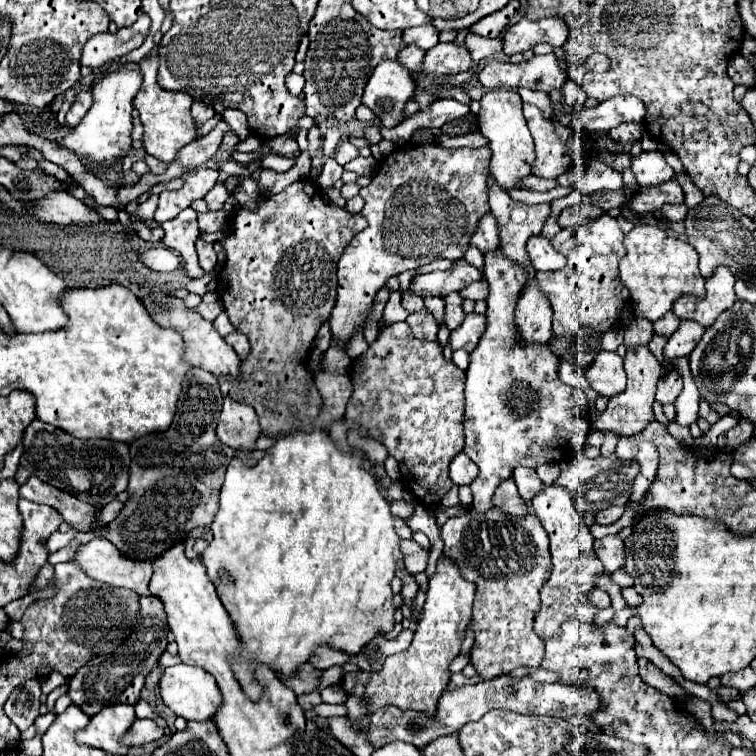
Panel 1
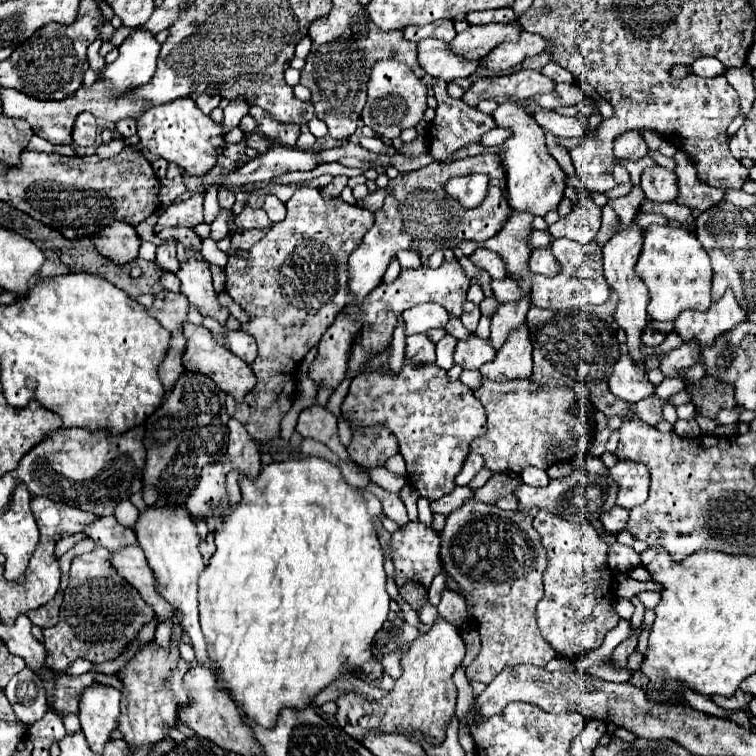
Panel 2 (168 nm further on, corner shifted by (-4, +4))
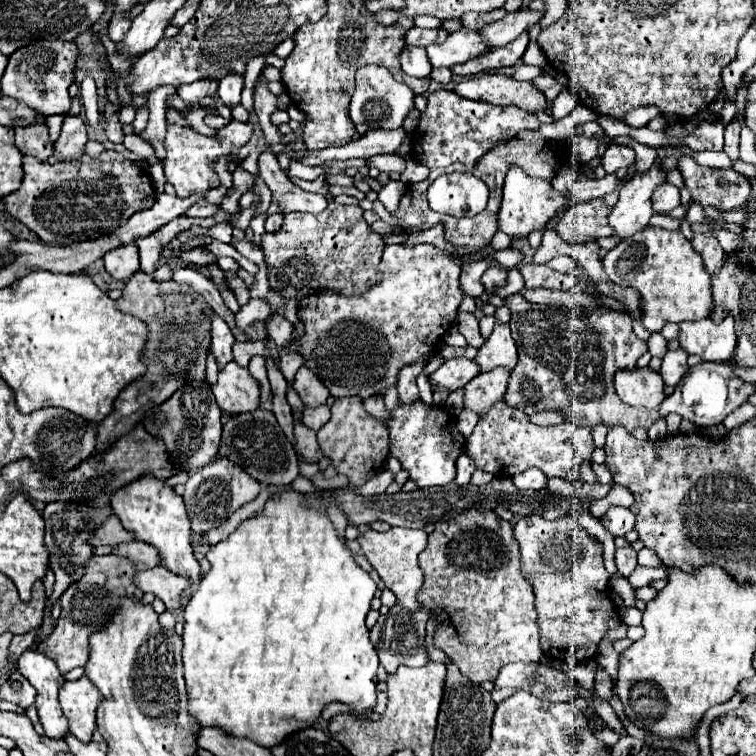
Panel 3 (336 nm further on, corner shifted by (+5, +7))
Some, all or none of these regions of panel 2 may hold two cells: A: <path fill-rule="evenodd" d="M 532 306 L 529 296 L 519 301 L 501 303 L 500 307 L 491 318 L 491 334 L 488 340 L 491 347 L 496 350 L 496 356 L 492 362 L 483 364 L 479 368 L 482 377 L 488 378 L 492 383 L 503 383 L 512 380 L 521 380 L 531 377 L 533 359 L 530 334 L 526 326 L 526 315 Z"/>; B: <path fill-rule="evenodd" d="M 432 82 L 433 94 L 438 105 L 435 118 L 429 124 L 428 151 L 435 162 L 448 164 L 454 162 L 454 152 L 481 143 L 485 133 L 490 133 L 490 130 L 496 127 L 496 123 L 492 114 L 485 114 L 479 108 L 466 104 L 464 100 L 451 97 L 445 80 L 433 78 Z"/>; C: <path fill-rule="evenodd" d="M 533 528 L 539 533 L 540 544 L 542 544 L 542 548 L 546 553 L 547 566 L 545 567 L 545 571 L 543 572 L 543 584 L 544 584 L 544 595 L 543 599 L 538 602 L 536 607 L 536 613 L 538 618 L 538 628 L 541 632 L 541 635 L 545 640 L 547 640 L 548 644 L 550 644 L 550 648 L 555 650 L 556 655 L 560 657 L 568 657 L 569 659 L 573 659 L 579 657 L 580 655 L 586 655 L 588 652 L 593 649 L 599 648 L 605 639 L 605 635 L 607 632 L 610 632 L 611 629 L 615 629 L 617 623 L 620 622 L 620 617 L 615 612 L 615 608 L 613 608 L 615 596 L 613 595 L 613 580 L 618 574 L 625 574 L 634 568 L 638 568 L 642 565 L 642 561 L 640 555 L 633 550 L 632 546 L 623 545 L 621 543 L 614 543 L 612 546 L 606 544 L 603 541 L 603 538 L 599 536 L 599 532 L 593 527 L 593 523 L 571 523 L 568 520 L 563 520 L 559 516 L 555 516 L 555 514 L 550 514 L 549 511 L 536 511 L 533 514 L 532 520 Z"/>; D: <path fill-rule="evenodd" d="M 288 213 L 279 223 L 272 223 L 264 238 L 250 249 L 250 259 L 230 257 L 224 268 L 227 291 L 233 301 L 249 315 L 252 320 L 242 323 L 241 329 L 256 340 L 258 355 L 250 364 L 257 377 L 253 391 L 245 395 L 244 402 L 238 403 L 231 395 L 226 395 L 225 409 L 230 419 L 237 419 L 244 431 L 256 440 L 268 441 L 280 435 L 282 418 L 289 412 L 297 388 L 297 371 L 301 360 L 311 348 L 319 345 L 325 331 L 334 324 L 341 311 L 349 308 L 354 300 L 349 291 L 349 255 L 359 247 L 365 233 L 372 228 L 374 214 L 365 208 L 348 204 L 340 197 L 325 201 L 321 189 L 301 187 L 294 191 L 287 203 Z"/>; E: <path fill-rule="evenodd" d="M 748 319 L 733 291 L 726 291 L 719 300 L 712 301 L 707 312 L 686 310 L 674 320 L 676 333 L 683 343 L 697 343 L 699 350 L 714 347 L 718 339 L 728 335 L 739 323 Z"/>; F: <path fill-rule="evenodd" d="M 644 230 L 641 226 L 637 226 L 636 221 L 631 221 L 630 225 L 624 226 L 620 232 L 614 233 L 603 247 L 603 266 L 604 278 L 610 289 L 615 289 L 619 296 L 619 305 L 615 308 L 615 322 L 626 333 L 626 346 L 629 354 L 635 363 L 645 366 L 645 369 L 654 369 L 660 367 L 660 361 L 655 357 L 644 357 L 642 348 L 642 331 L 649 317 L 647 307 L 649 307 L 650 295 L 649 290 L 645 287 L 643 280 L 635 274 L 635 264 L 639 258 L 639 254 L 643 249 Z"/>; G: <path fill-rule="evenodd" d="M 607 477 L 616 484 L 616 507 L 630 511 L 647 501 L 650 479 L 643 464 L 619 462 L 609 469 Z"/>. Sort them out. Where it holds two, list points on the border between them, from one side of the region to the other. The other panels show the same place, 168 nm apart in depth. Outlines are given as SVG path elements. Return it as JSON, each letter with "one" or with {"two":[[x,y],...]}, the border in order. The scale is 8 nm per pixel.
{"A":{"two":[[525,325],[523,324],[516,328],[496,351]]},"B":"one","C":{"two":[[610,546],[607,563],[615,575]]},"D":"one","E":"one","F":"one","G":"one"}

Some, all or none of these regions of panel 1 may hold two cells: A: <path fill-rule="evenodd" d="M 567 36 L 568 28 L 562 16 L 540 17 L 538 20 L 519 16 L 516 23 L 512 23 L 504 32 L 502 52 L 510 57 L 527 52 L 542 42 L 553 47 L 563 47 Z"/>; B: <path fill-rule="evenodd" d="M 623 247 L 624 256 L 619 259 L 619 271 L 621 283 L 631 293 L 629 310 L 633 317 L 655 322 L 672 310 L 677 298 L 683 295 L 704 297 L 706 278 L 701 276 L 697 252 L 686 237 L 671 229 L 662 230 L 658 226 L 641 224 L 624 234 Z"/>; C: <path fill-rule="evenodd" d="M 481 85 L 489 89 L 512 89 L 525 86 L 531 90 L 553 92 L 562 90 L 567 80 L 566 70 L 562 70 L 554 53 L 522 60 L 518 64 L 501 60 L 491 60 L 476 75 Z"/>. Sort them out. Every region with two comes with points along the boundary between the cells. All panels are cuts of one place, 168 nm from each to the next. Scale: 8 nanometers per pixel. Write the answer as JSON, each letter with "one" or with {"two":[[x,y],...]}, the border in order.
{"A":"one","B":"one","C":"one"}

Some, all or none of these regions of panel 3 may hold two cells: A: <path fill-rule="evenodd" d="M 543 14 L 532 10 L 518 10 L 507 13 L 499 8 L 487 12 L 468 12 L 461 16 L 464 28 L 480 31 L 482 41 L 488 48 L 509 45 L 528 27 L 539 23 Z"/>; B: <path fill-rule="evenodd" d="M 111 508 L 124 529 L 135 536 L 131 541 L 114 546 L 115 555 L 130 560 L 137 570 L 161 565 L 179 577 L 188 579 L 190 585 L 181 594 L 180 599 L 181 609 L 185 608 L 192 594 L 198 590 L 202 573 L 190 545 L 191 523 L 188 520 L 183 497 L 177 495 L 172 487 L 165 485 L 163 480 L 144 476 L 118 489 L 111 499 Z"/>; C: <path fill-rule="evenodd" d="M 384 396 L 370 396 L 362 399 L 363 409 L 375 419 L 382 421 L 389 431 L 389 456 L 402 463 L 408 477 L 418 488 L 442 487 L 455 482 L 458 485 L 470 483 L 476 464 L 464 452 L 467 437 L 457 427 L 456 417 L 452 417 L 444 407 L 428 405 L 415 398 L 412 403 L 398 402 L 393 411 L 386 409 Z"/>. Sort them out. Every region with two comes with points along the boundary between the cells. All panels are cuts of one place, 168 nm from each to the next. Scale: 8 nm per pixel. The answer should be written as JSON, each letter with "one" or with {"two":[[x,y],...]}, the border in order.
{"A":{"two":[[507,14],[498,20],[490,21],[480,30]]},"B":{"two":[[135,538],[151,544],[157,550],[160,564]]},"C":{"two":[[463,452],[455,460],[456,474],[453,478],[454,481]]}}

